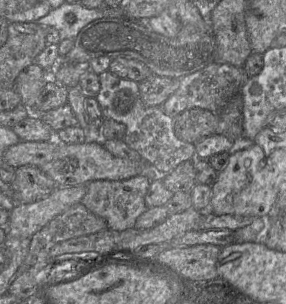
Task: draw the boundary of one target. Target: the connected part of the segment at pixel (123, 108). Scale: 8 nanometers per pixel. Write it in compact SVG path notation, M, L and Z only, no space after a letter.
M110 71L99 74L100 89L96 95L102 118L111 118L126 127L124 142L137 151L152 168L153 176L165 175L182 162L196 158L195 144L180 140L174 132L174 119L164 113L161 106L144 105L139 94L139 83L120 78Z

